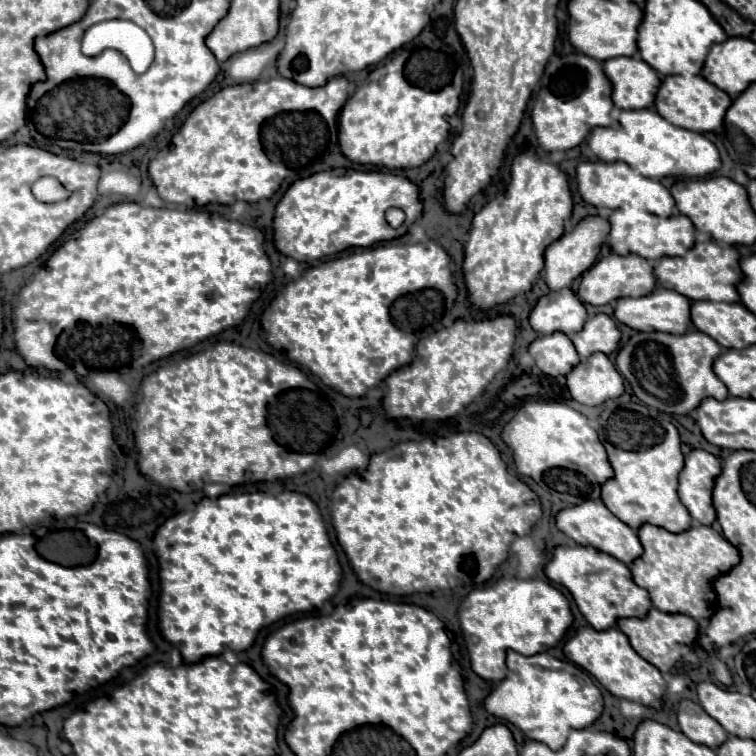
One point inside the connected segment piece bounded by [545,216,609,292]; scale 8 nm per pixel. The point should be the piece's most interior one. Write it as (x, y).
(566, 259)

